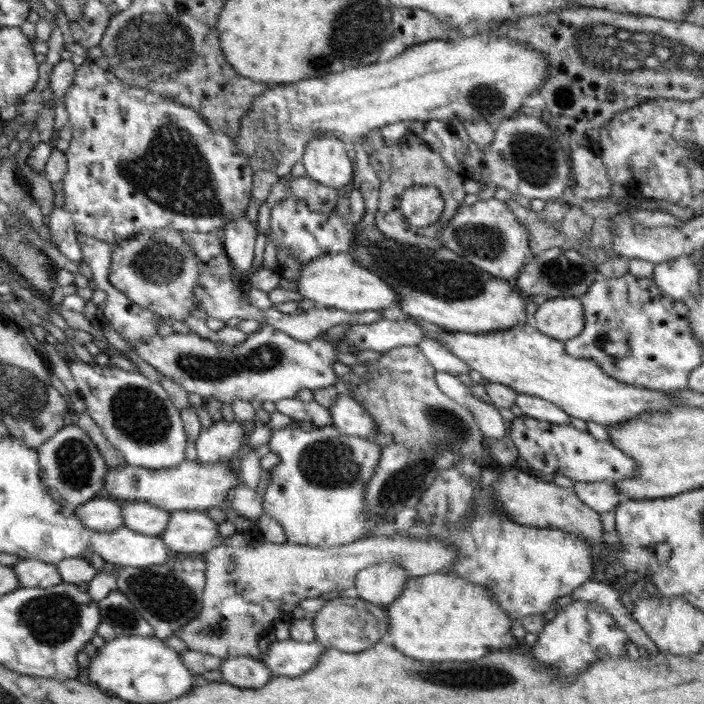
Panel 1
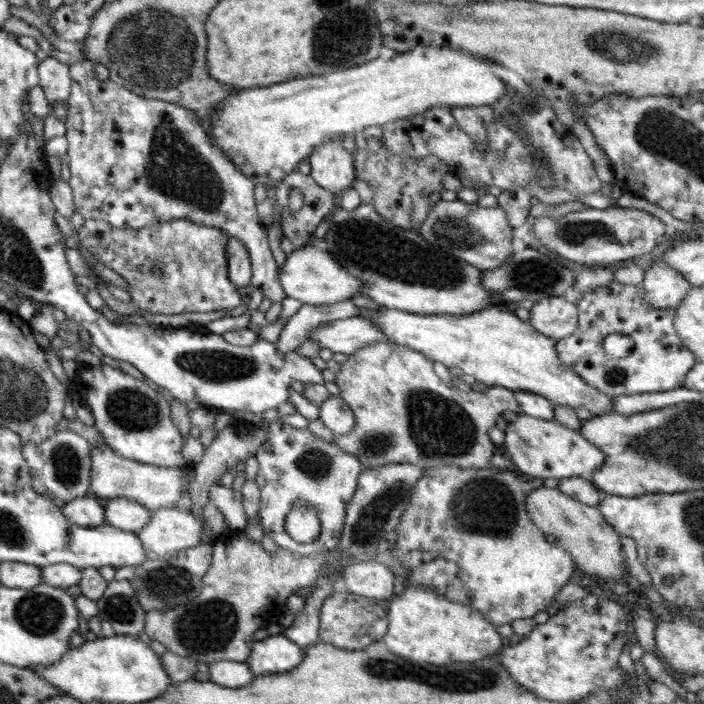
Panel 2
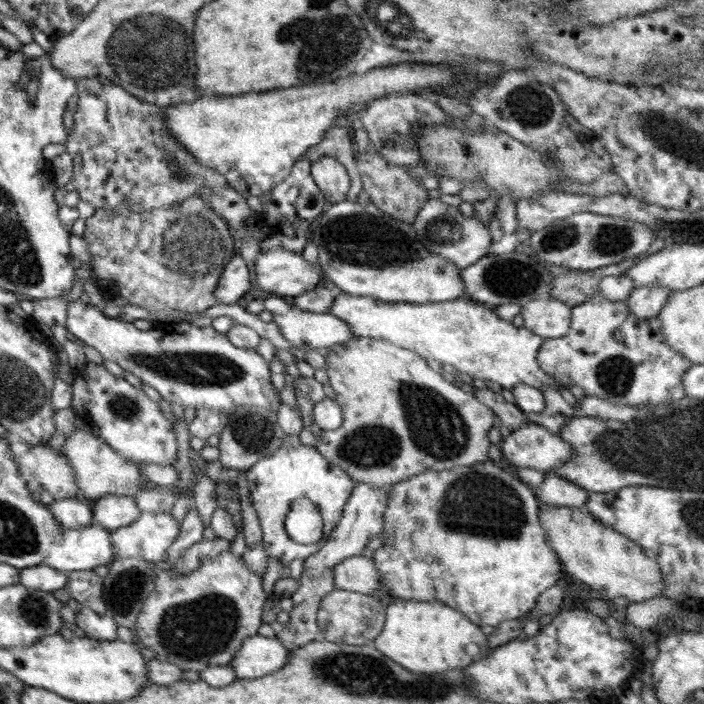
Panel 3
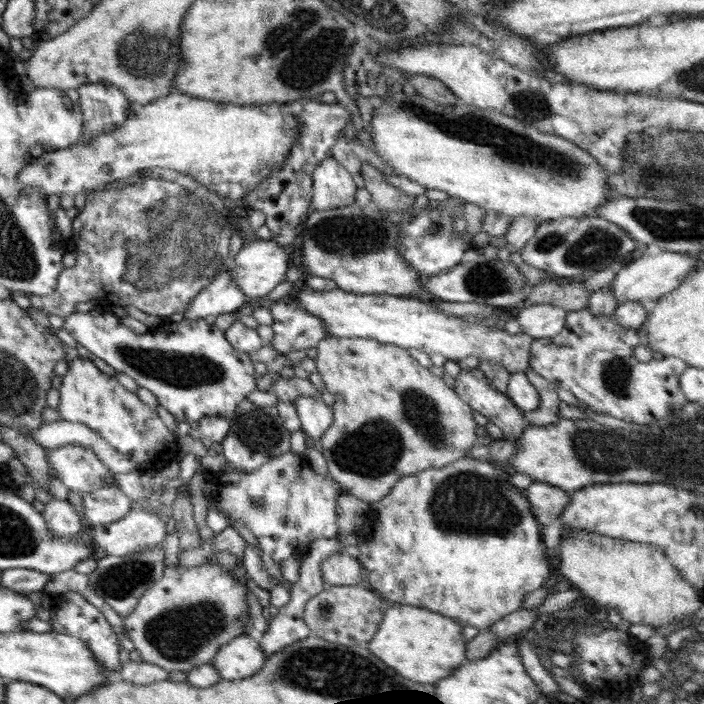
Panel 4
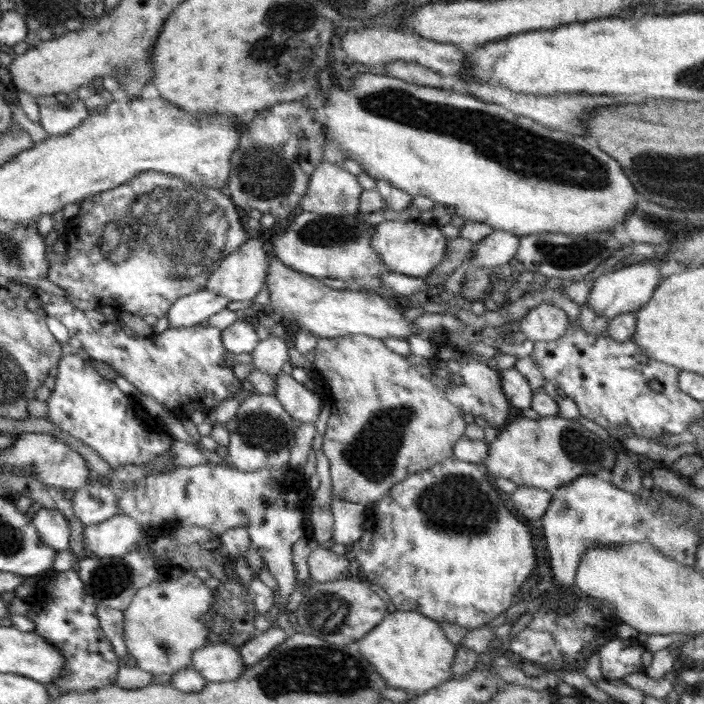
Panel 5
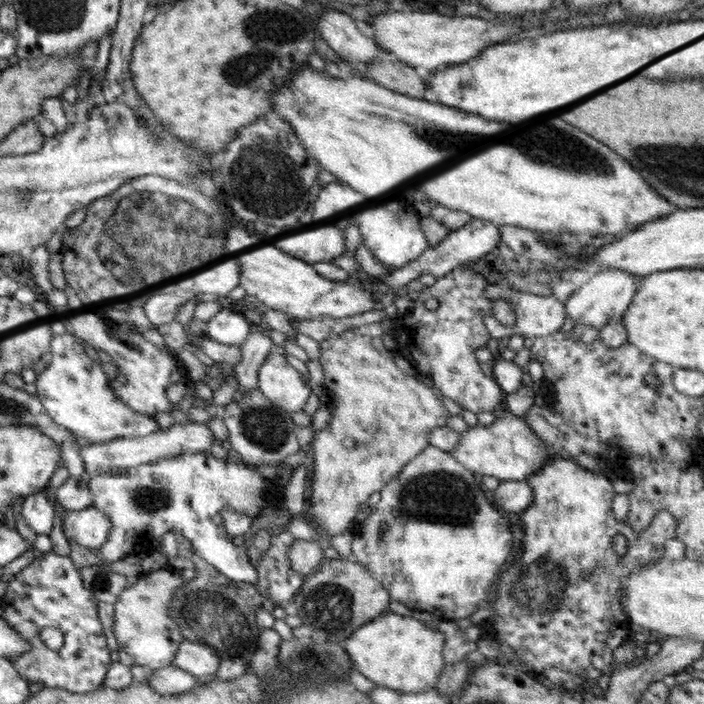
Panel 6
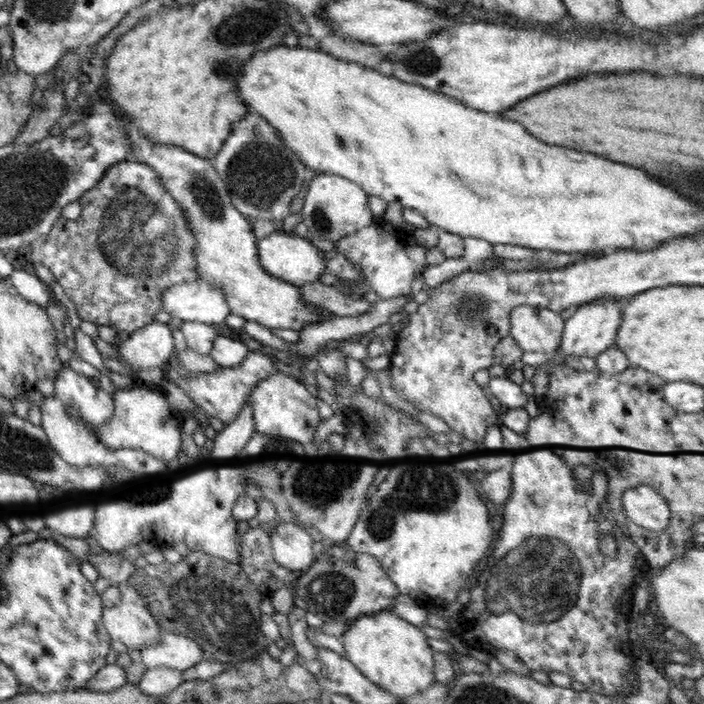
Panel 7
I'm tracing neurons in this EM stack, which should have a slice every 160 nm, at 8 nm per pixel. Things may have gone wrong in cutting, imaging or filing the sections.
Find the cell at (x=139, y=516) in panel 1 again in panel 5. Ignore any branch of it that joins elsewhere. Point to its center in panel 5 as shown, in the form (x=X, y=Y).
(x=93, y=504)

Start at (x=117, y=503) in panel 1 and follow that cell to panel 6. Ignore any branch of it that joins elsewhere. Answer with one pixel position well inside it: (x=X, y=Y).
(x=39, y=511)

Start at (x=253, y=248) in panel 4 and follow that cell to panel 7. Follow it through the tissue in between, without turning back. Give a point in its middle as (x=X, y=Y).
(x=199, y=301)

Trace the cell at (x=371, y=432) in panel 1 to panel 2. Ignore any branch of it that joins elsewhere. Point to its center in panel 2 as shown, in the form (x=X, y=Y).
(x=335, y=414)

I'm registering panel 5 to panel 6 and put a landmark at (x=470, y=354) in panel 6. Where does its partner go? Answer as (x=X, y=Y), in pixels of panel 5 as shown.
(x=474, y=363)

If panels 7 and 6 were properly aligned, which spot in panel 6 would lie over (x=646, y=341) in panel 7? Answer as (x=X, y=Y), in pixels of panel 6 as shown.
(x=643, y=327)

